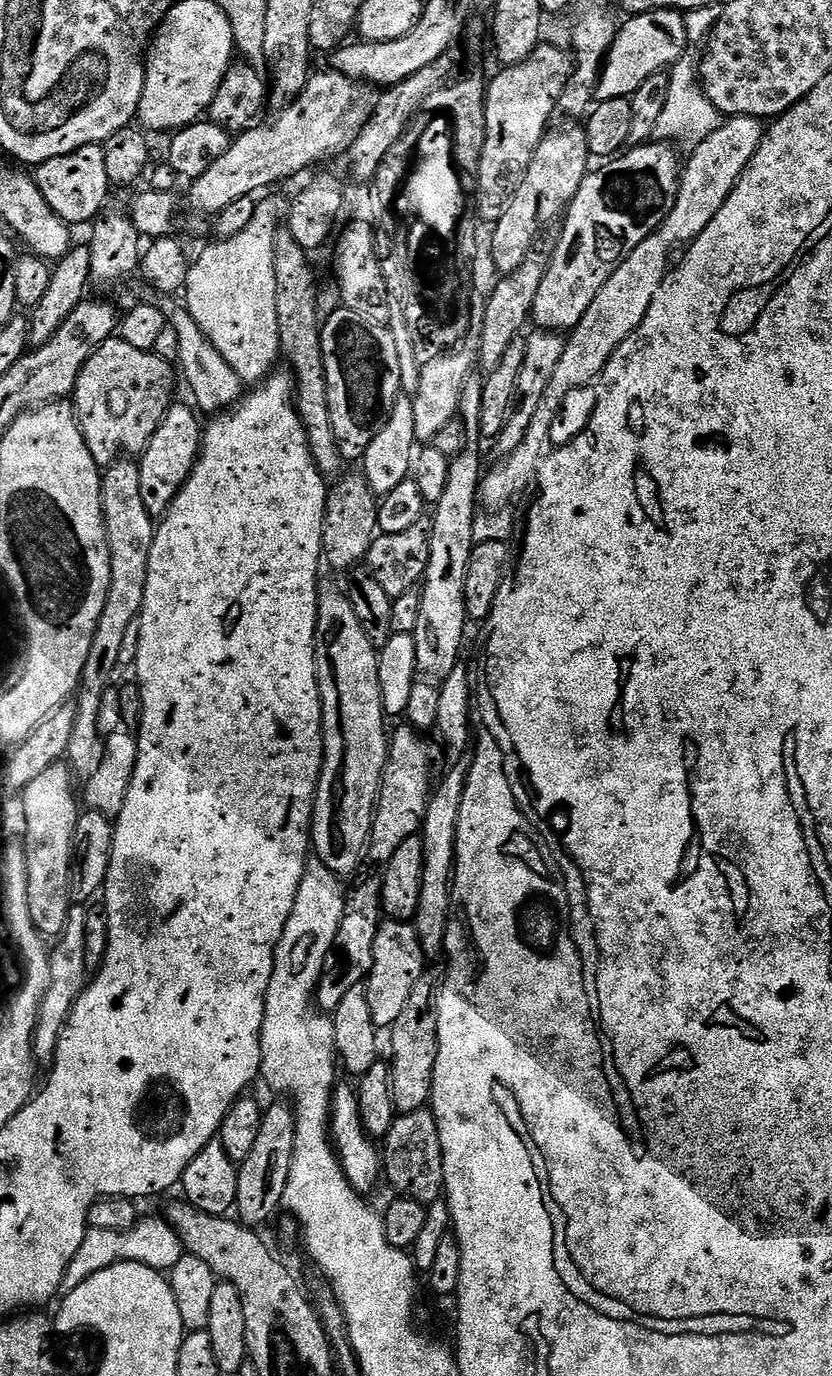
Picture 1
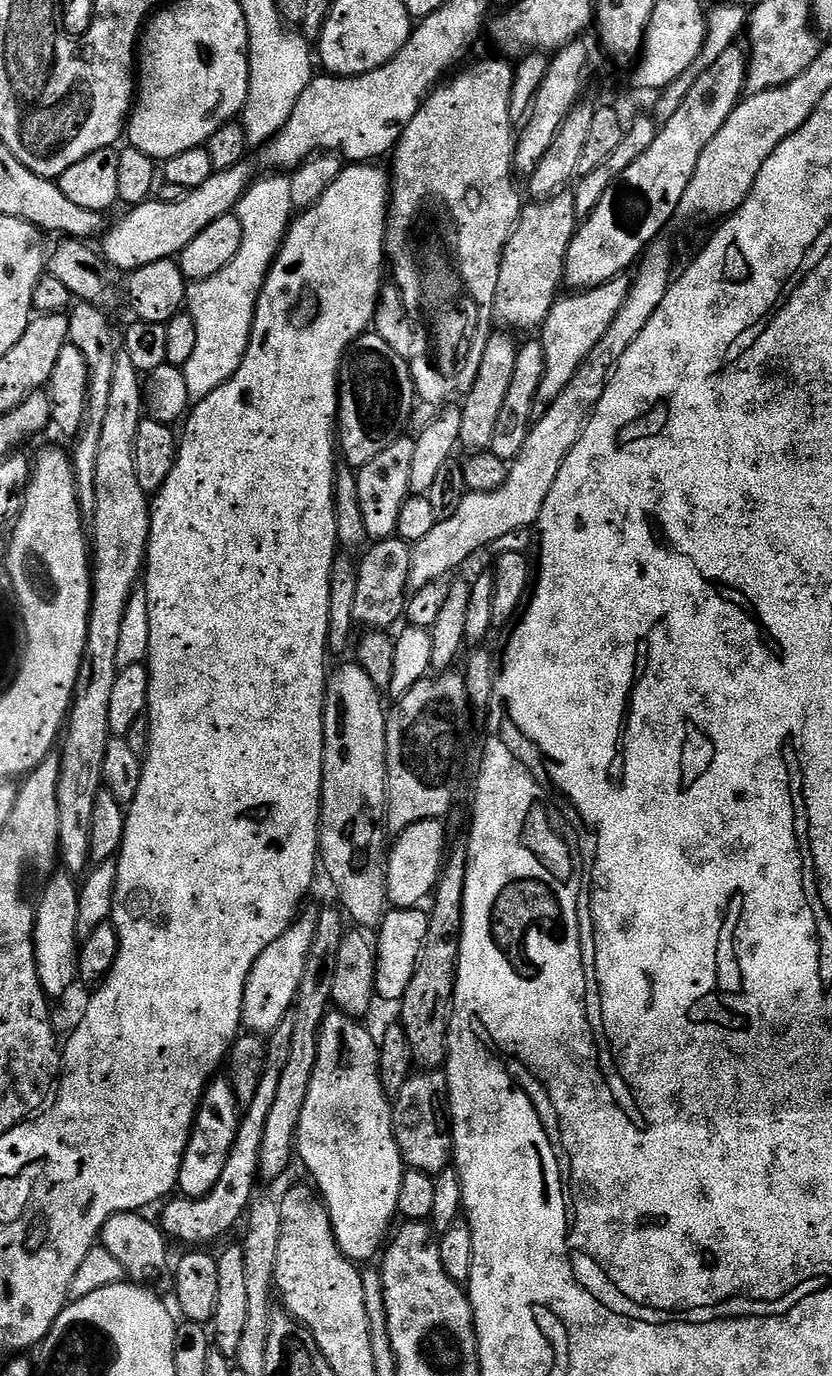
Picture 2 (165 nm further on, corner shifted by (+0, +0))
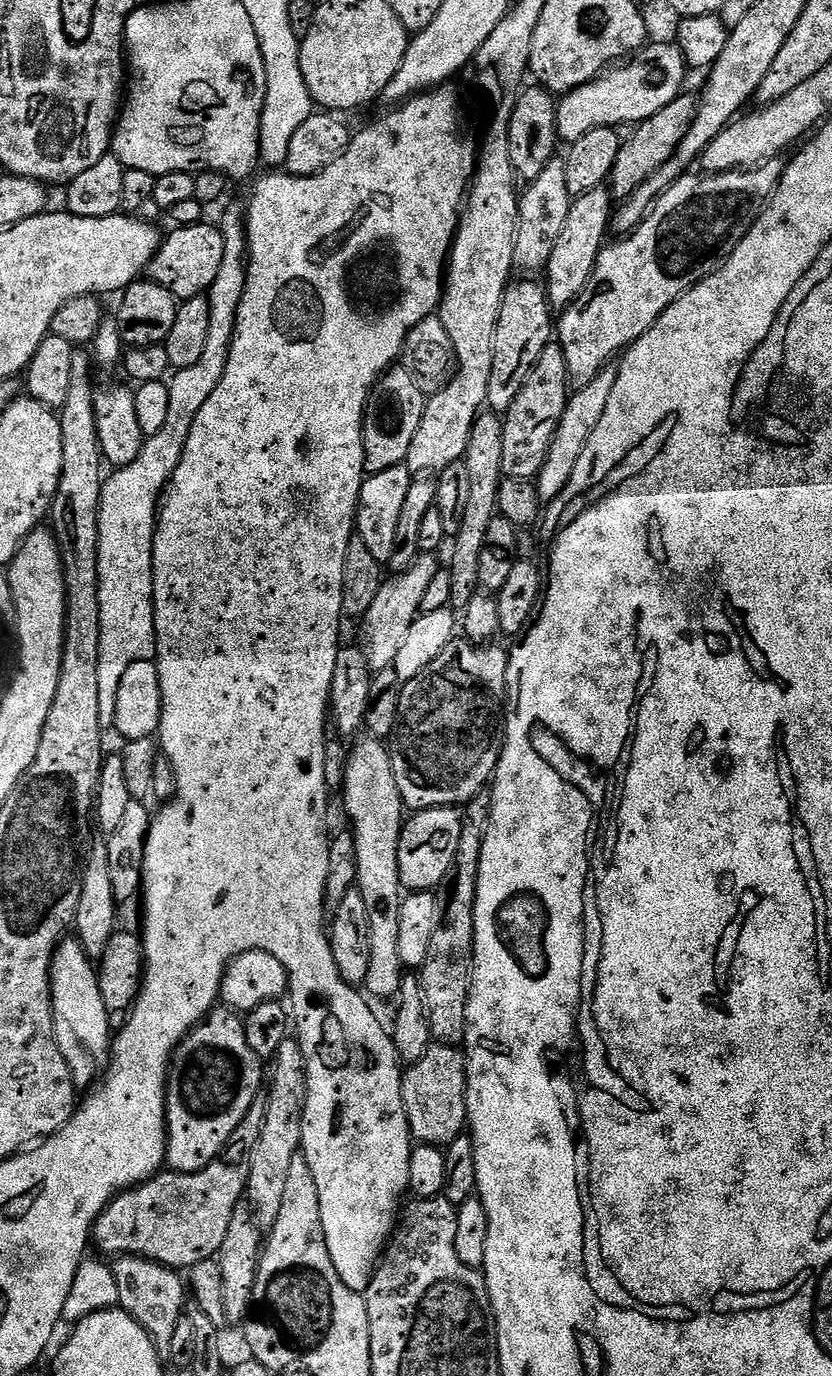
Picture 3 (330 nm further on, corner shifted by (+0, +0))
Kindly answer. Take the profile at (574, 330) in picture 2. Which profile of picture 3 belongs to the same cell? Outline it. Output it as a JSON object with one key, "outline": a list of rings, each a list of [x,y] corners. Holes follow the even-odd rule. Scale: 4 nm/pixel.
{"outline":[[[777,158],[768,160],[765,164],[754,168],[746,168],[735,172],[714,172],[711,174],[699,174],[700,176],[692,176],[693,174],[685,174],[680,176],[671,184],[669,188],[665,188],[659,196],[656,197],[655,204],[648,209],[648,214],[644,221],[638,225],[632,232],[627,233],[626,238],[620,238],[617,244],[609,243],[596,259],[596,268],[590,274],[590,282],[586,282],[586,286],[582,290],[582,294],[578,294],[576,301],[563,309],[558,316],[558,343],[562,346],[562,354],[566,354],[566,366],[568,370],[568,383],[573,389],[586,386],[591,380],[600,373],[601,368],[605,367],[609,362],[615,361],[632,343],[638,338],[642,338],[642,334],[646,334],[654,326],[654,322],[658,322],[658,318],[674,303],[679,296],[686,290],[705,280],[710,274],[714,274],[726,262],[726,258],[730,258],[730,254],[738,246],[738,242],[742,242],[742,238],[746,238],[746,234],[750,230],[750,226],[754,226],[754,222],[764,213],[764,208],[768,204],[768,200],[776,193],[776,188],[780,184],[780,179],[784,173],[785,161]]]}

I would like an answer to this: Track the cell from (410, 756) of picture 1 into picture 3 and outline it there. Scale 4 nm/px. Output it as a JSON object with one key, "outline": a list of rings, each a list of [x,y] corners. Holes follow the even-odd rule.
{"outline":[[[453,639],[446,650],[442,650],[442,654],[438,654],[438,658],[434,658],[422,674],[418,674],[418,678],[407,681],[401,687],[390,751],[394,782],[405,809],[418,813],[427,808],[463,806],[489,787],[504,748],[506,701],[510,696],[508,652],[498,645],[496,642]]]}

